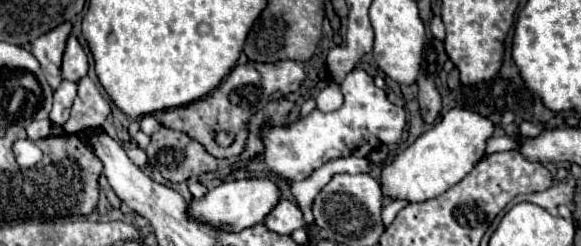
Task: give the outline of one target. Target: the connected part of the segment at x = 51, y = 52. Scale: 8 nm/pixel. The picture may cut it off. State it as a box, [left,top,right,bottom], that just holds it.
[30,22,72,88]

